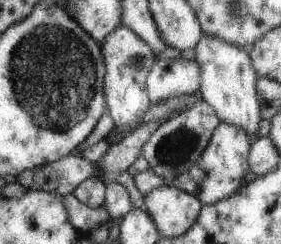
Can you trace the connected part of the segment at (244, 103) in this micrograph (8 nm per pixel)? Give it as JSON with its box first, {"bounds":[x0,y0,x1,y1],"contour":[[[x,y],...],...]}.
{"bounds":[193,32,259,141],"contour":[[[203,32],[193,48],[196,54],[196,63],[199,70],[198,97],[206,101],[216,116],[231,125],[241,126],[251,138],[251,141],[258,138],[259,102],[255,84],[257,76],[251,65],[251,60],[244,50],[236,45],[227,43],[217,36],[204,34]]]}

